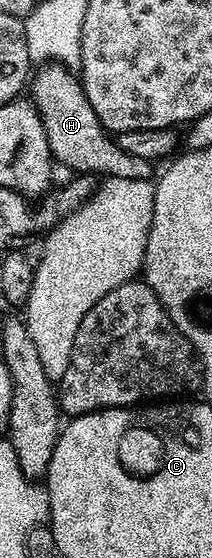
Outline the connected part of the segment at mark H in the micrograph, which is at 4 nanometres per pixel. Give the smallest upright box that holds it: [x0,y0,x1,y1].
[30,63,156,180]

